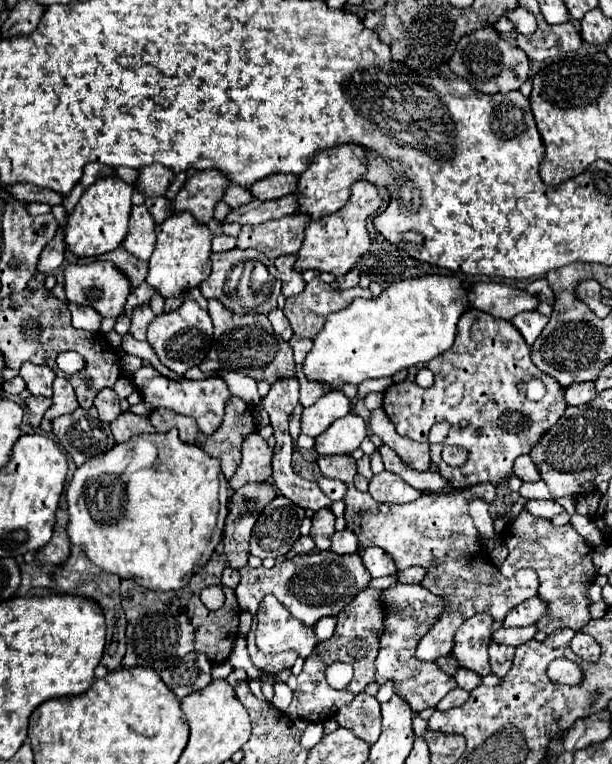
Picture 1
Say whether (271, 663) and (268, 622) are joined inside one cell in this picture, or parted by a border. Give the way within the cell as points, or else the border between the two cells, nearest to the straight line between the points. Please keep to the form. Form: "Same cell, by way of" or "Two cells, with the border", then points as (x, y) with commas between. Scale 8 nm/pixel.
Two cells, with the border (256, 614), (259, 621), (256, 631), (257, 648), (264, 653), (293, 651), (298, 657)

